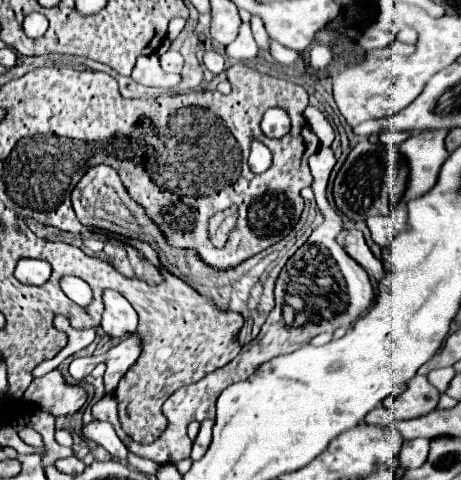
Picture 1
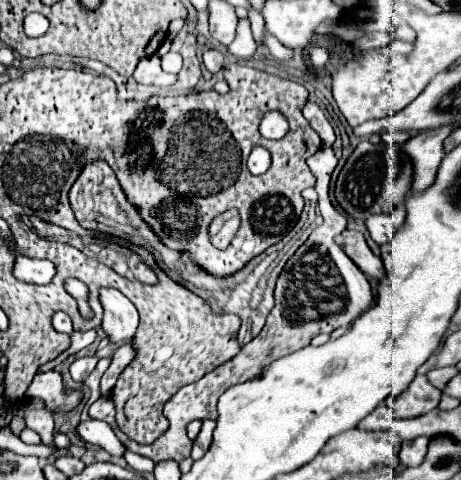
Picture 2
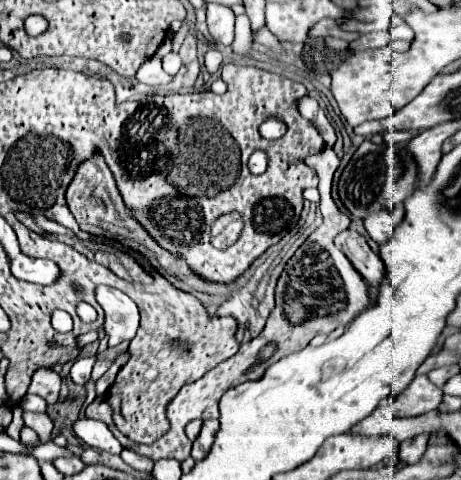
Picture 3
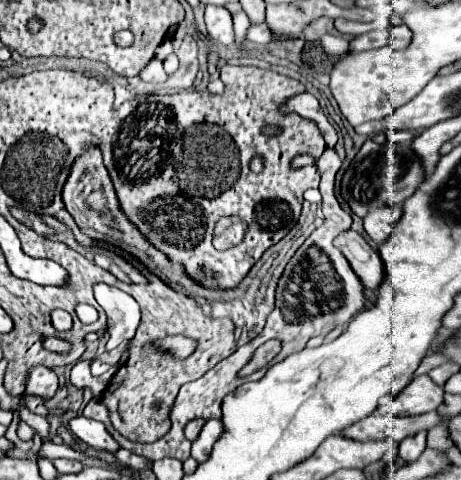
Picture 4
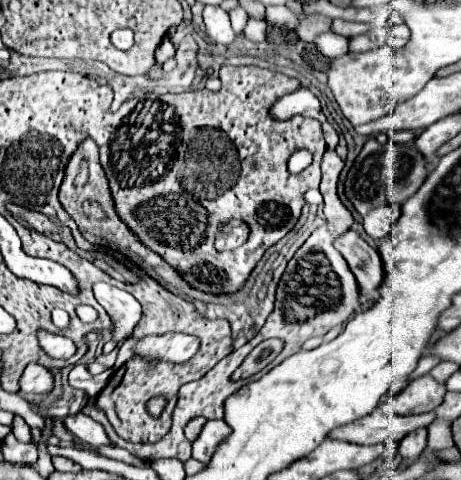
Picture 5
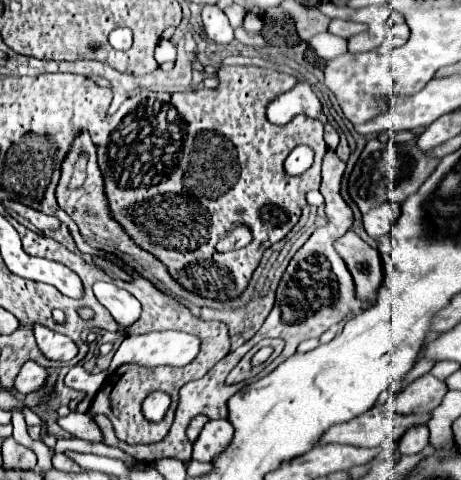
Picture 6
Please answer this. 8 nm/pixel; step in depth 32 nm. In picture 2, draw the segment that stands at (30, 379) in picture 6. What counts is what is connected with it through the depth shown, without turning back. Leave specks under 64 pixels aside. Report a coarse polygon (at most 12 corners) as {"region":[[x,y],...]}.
{"region":[[38,372],[26,396],[38,396],[48,410],[70,410],[82,394],[64,392],[62,376]]}

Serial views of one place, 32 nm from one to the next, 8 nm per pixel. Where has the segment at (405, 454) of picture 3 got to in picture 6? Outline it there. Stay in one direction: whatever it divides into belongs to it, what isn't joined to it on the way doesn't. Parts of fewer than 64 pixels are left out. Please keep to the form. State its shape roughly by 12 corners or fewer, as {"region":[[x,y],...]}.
{"region":[[414,424],[398,442],[400,454],[428,446],[428,426]]}

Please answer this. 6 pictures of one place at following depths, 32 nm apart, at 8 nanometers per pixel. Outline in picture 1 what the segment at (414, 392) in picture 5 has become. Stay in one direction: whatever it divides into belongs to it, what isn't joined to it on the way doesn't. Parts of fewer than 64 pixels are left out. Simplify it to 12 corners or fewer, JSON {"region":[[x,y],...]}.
{"region":[[426,376],[384,406],[396,420],[424,416],[438,406],[440,392]]}

